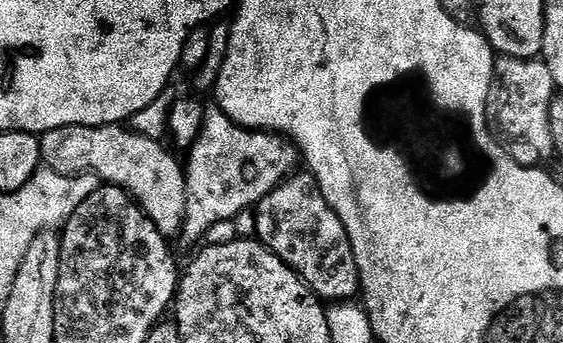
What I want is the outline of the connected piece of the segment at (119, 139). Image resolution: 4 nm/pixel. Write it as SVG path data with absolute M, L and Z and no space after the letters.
M105 124L104 126L60 126L56 130L41 133L42 162L56 174L65 176L85 176L87 174L98 177L99 181L114 184L123 188L129 196L134 198L152 218L156 230L167 238L177 237L182 231L182 223L186 217L186 169L181 159L177 160L162 144L153 140L155 137L141 136L138 132L129 132L129 127L122 124Z

